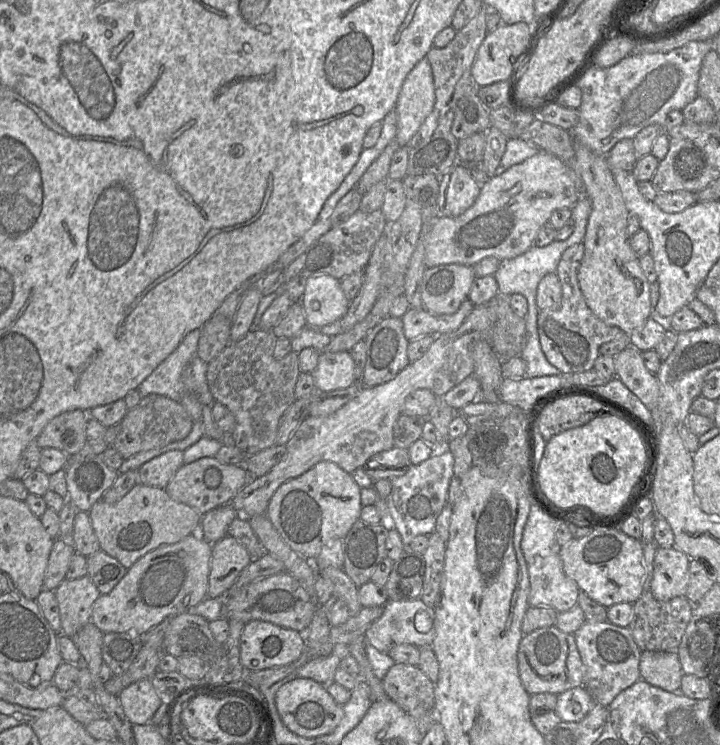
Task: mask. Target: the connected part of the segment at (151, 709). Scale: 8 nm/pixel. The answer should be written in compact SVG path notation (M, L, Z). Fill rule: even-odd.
M144 678L124 688L118 695L124 713L132 725L150 723L162 704L151 679Z

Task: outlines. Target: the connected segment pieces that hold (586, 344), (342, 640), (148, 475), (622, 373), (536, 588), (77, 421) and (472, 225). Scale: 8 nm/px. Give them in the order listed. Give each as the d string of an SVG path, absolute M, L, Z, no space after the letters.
M582 242L563 252L556 271L562 286L561 305L557 310L539 311L537 318L541 349L548 362L559 369L562 375L573 375L593 369L594 362L600 355L600 346L625 333L620 328L601 321L587 304L578 279L584 251Z
M362 607L357 615L339 625L331 626L330 640L333 645L350 645L359 637L365 637L364 634L368 628L382 615L383 607Z
M170 450L165 452L139 467L138 484L165 488L183 465L183 451Z
M630 345L614 357L616 377L651 411L657 405L659 384L644 365L641 351Z
M559 554L537 555L528 565L531 607L549 607L558 613L566 612L577 605L579 588L563 570Z
M76 409L53 418L35 439L40 448L54 447L67 455L77 454L87 442L89 414Z
M539 151L525 161L511 166L500 175L494 175L481 185L474 204L457 217L433 218L431 230L424 237L424 264L432 268L445 264L462 264L473 267L487 257L502 261L515 258L533 246L540 228L550 221L552 212L572 208L579 200L571 170L556 156Z

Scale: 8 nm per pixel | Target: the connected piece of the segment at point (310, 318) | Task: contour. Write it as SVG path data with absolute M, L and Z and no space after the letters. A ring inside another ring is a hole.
M328 274L307 278L300 303L303 306L307 326L313 328L321 328L340 320L350 305L340 280Z

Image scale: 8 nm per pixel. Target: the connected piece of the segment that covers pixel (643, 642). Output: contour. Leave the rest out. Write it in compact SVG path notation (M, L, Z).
M643 591L633 604L633 619L628 626L639 649L655 652L677 652L686 627L693 614L693 604L685 597L675 597L669 601L659 601L652 592Z

